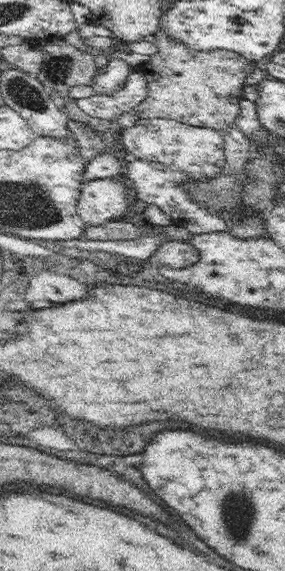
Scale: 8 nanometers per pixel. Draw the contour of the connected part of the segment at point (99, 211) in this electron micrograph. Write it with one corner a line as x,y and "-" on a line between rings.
125,173
115,178
92,178
83,183
77,213
87,227
97,227
111,220
126,220
137,190

